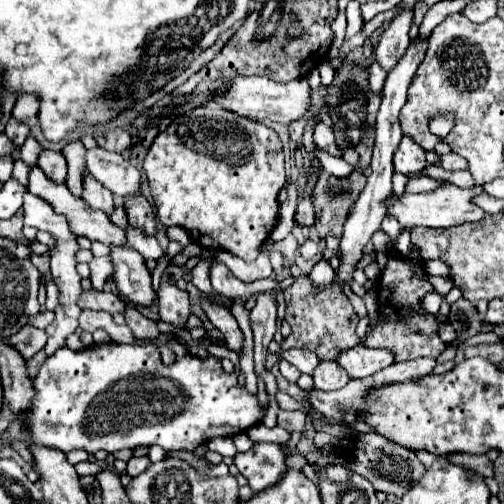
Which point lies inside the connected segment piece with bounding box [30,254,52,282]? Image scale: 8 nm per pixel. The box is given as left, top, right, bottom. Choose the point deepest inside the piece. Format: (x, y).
(41, 262)

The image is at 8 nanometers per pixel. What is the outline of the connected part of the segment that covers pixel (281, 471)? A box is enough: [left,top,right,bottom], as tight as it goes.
[234,442,286,492]

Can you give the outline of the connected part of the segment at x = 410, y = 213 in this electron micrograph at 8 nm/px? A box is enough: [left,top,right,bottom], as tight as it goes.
[386,184,484,228]

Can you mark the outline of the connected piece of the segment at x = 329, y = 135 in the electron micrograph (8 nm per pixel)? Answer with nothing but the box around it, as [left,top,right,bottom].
[314,122,342,156]

